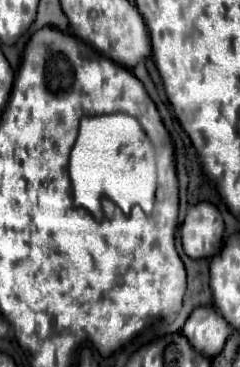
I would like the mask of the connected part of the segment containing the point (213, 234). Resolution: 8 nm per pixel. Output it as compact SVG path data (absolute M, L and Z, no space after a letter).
M201 201L189 207L181 227L181 243L185 253L195 259L215 255L221 247L223 229L223 217L213 203Z

